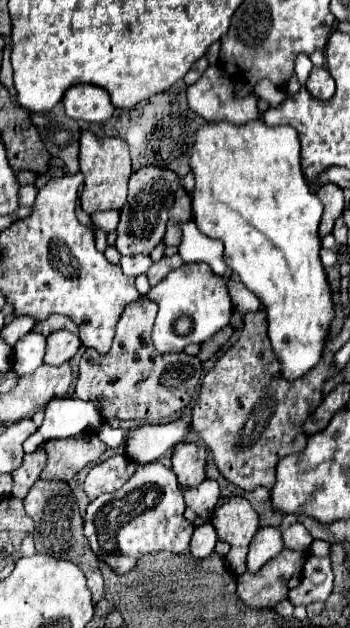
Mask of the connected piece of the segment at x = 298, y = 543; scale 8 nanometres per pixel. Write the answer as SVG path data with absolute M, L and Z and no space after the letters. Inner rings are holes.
M301 522L291 524L283 532L283 544L285 544L285 548L291 548L291 550L307 550L311 546L311 542L313 542L313 536L309 534L309 530Z

